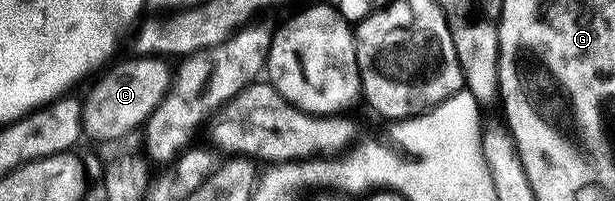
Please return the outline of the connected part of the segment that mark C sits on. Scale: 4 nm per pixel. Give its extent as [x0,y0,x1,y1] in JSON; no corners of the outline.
[82,55,172,143]

